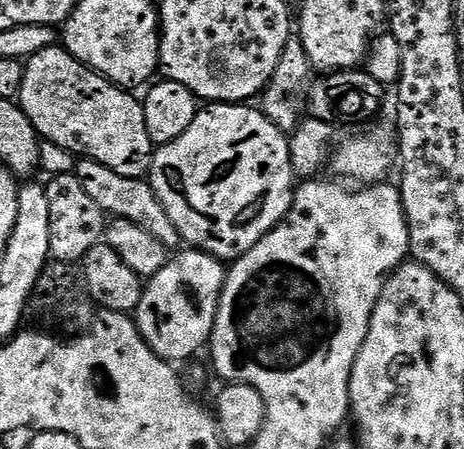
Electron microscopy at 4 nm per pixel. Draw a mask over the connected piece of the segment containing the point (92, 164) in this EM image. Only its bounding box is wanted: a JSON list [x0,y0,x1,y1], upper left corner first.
[76,158,183,250]

